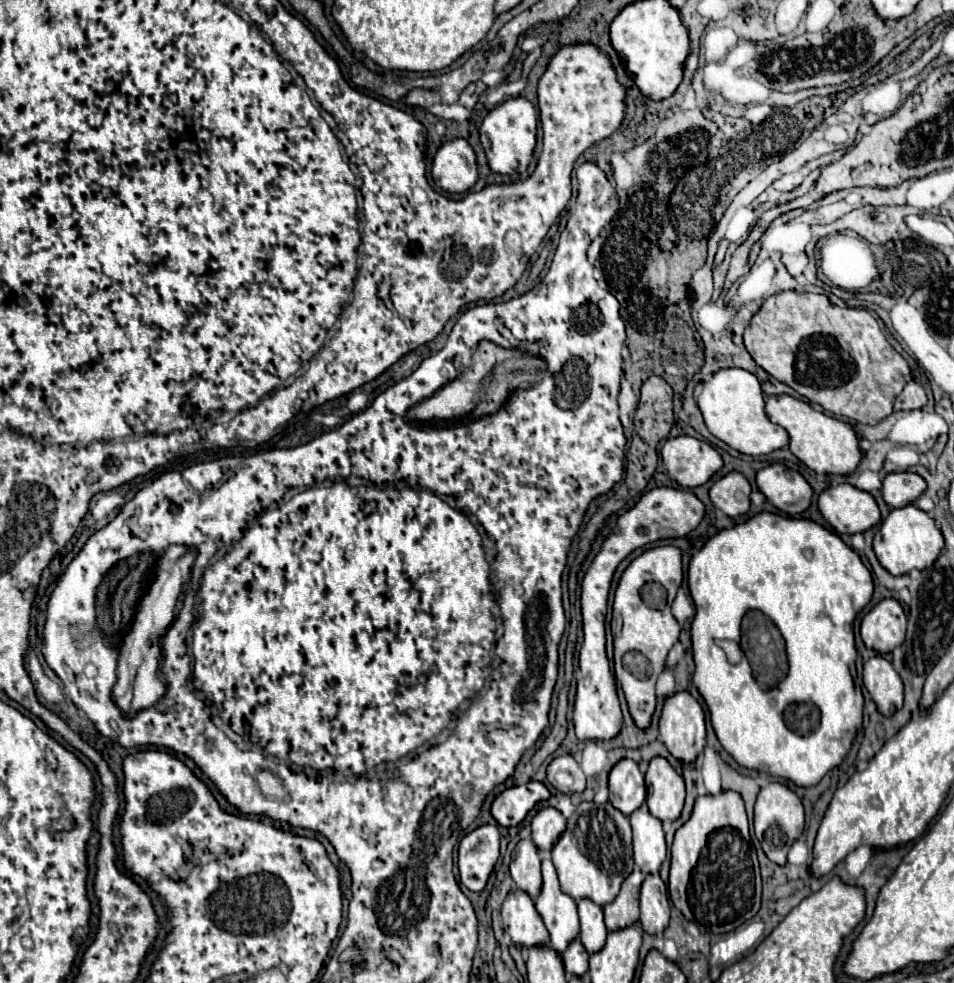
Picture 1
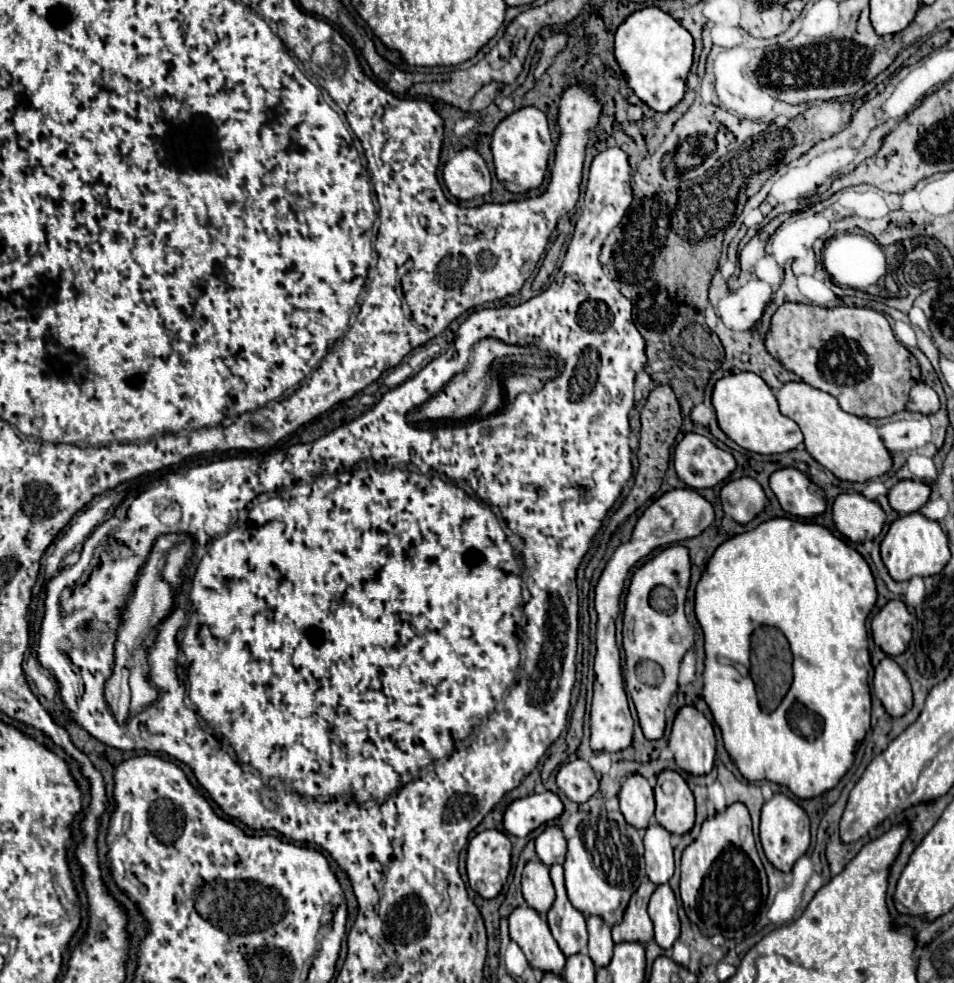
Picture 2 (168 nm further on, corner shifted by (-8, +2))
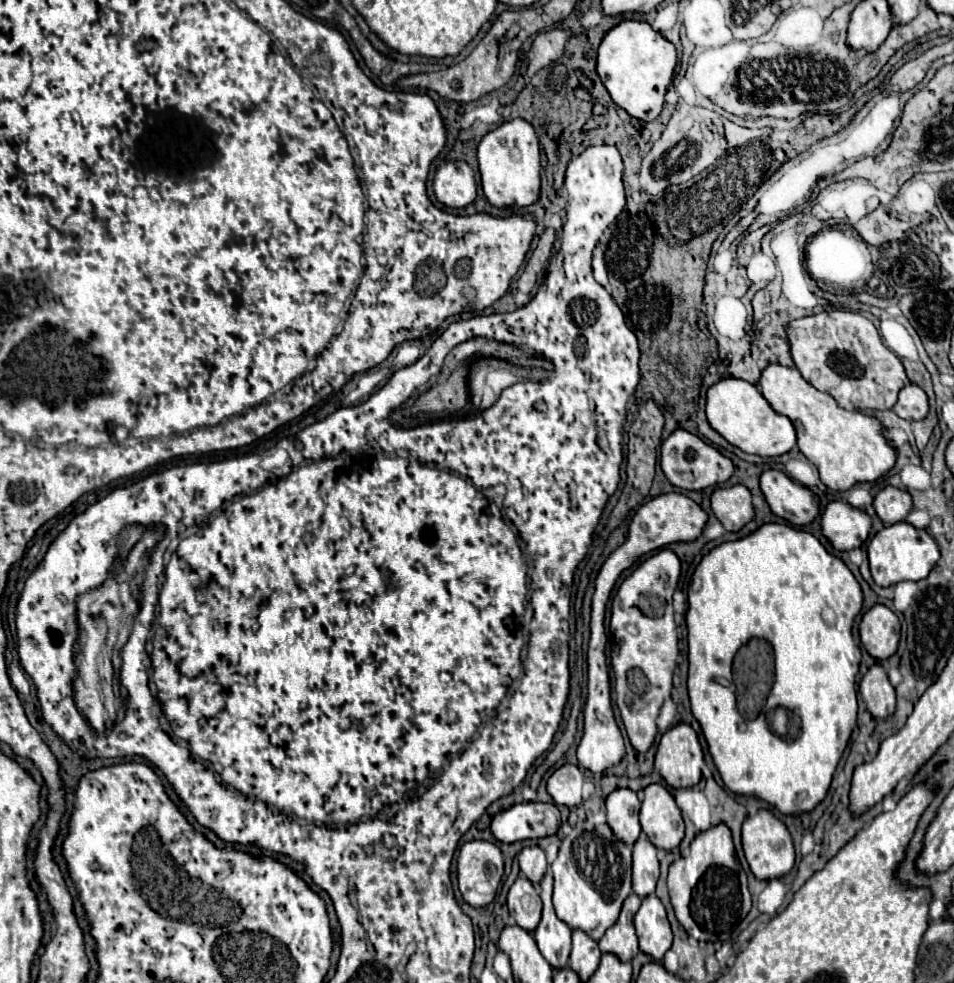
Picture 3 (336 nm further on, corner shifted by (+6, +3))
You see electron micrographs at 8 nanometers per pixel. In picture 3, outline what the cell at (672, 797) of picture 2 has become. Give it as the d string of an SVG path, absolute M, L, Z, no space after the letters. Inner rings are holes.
M650 784L644 788L640 824L656 848L674 850L684 838L684 820L680 808L676 806L670 790L662 784Z

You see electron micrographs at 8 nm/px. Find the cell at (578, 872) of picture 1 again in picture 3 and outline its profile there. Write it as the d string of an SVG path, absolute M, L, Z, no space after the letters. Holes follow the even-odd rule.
M584 820L574 826L562 840L558 858L552 862L554 872L554 908L560 920L572 930L582 928L594 940L618 920L624 898L632 892L630 882L632 846L616 838L608 824L594 824Z

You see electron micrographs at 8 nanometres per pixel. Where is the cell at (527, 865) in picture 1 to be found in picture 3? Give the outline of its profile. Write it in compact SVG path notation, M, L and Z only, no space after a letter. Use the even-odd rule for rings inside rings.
M522 872L510 886L508 910L510 910L510 916L516 920L516 924L526 928L528 932L532 932L538 926L540 912L542 912L542 900L538 896L536 886Z

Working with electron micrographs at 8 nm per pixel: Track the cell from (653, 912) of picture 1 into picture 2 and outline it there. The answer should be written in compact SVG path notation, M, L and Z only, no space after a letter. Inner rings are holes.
M660 885L648 905L648 915L654 923L654 941L662 949L670 949L680 937L678 903L670 885Z

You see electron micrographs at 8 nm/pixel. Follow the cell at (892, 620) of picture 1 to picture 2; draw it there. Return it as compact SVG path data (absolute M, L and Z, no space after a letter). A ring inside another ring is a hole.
M888 601L872 619L872 639L886 655L902 655L912 639L912 615L902 601Z

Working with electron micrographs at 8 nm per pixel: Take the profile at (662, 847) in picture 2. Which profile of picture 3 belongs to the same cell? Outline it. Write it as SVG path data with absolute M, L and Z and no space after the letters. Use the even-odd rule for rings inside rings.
M642 834L632 848L632 886L638 896L650 896L654 894L654 886L660 874L658 858L656 858L656 846L648 840L646 834Z

